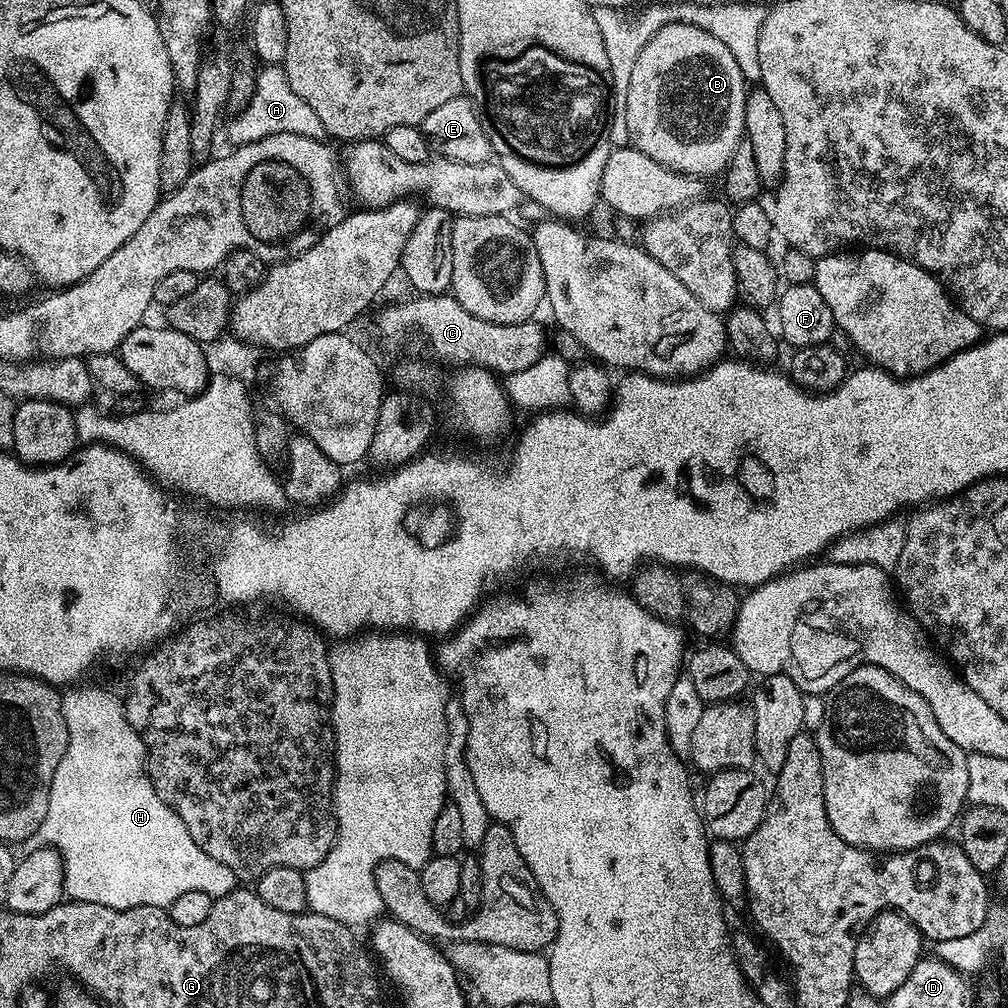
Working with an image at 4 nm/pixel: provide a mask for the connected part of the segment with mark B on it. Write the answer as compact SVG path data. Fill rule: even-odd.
M689 24L662 26L630 70L626 126L631 147L687 176L709 178L723 173L730 154L745 139L747 97L746 81L734 54L714 34Z

